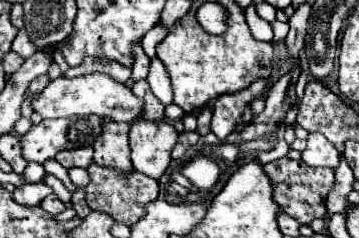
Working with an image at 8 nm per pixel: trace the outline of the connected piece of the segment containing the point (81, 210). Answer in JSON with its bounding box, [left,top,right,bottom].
[71,188,91,219]

